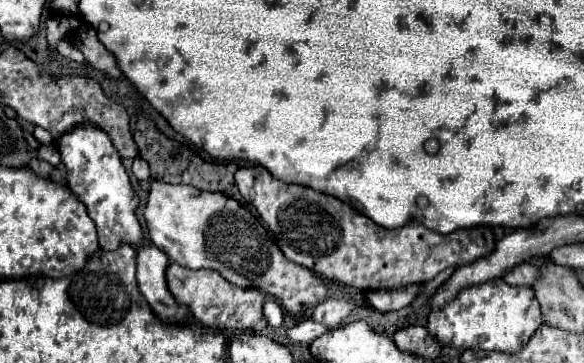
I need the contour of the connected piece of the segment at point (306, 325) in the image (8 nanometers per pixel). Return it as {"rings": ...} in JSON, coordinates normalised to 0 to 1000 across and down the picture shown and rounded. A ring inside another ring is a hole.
{"rings":[[[529,873],[529,879],[522,879],[519,890],[512,890],[512,895],[505,895],[502,906],[495,906],[491,923],[495,923],[495,934],[498,934],[502,945],[529,950],[536,934],[543,934],[543,928],[553,923],[557,912],[563,912],[557,895],[546,895],[543,884],[533,884],[533,873]]]}

